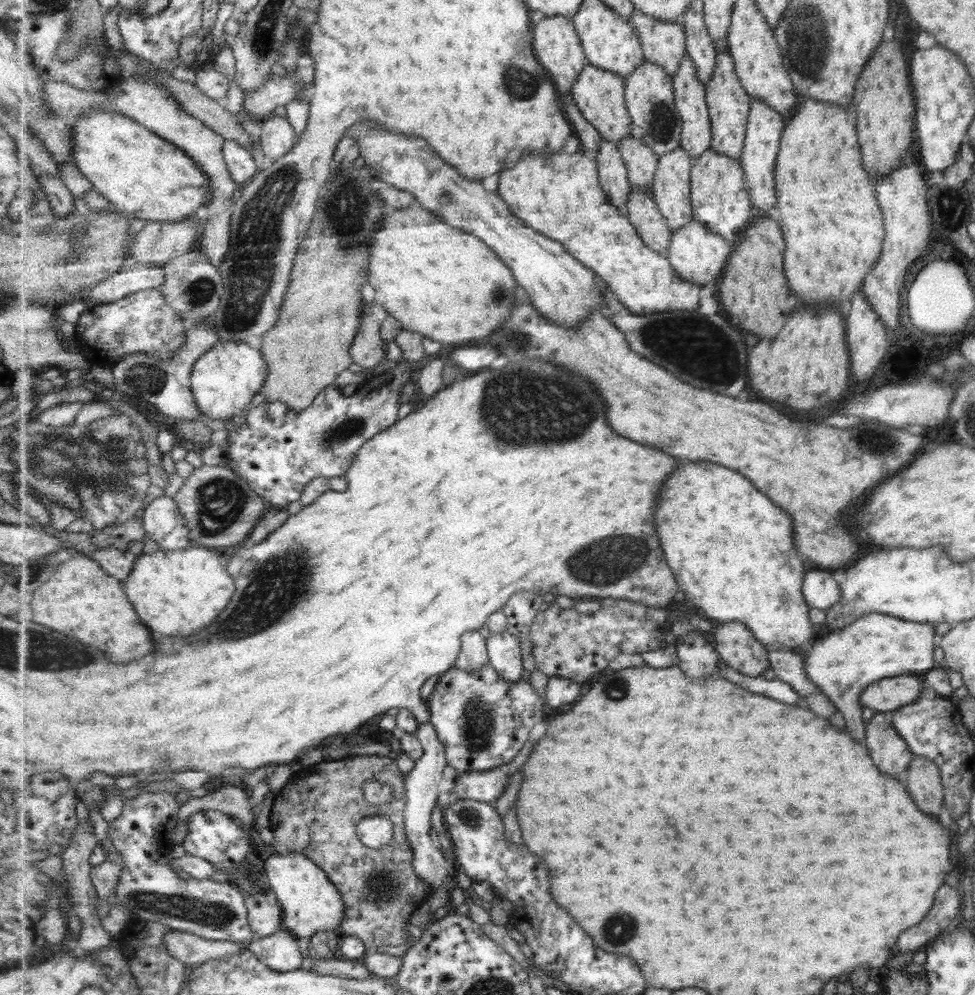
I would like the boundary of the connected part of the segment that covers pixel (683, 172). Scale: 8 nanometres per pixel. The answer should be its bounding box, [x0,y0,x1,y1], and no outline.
[652,145,694,231]

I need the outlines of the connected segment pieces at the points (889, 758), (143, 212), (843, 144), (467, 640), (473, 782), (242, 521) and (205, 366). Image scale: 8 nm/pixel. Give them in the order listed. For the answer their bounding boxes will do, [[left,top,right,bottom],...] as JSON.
[[864,713,912,776],[71,109,211,222],[776,98,883,304],[456,629,491,672],[450,767,507,803],[174,463,270,548],[191,340,269,425]]

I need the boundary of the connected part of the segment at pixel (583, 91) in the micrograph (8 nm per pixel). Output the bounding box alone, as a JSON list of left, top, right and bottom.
[572,61,633,142]

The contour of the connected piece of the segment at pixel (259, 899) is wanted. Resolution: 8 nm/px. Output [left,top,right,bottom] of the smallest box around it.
[247,894,284,936]

